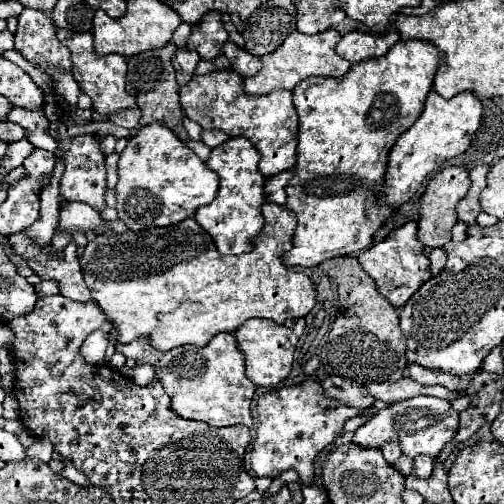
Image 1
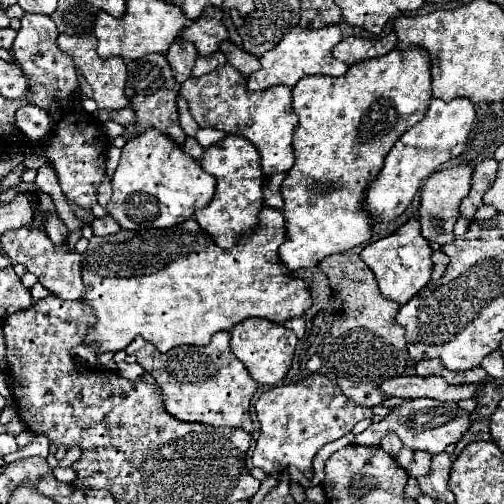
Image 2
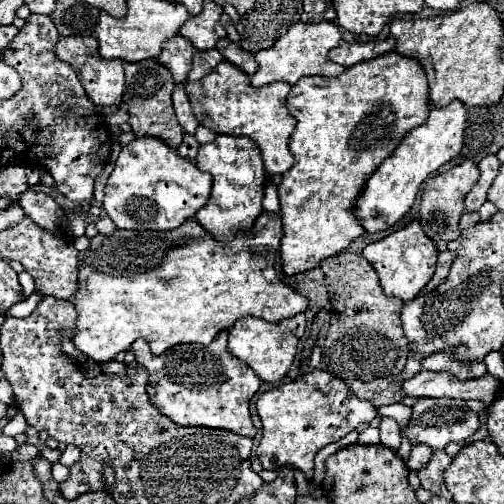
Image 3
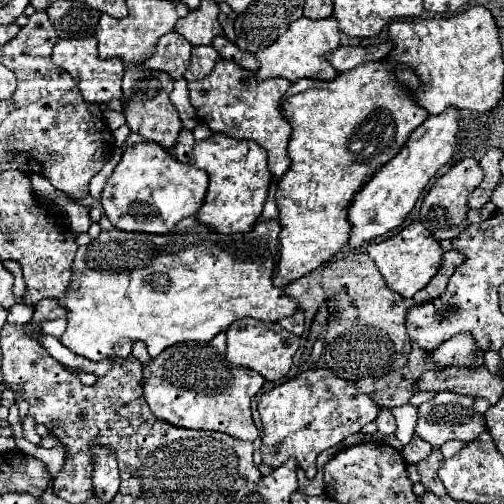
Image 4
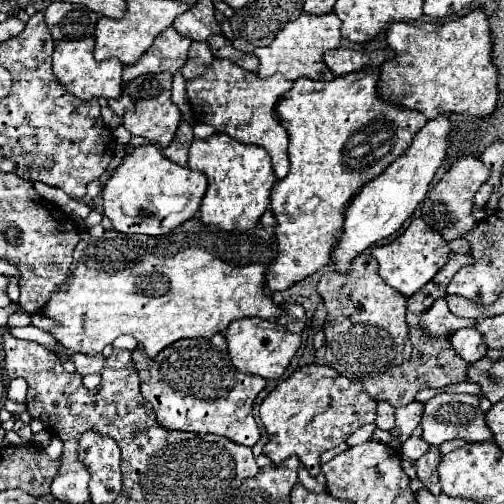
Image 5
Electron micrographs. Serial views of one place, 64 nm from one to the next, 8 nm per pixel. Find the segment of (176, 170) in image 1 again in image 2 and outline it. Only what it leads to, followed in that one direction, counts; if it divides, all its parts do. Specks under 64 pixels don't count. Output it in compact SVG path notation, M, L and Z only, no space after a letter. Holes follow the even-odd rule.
M154 128L140 134L138 138L130 138L126 146L122 148L120 164L112 176L112 198L106 206L108 214L124 228L124 230L136 230L136 228L172 228L188 218L194 216L198 208L204 208L212 196L214 196L216 180L212 174L204 172L200 164L182 152L178 144L172 144L168 136L160 136Z

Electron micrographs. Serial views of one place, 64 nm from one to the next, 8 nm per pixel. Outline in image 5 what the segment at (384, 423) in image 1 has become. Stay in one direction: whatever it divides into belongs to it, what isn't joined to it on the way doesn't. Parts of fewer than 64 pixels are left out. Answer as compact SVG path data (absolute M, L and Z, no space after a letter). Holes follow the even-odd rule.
M436 394L432 400L426 402L424 416L422 416L424 440L432 446L440 446L446 440L466 440L466 442L484 442L492 440L490 428L486 426L486 416L480 410L480 396L472 394Z

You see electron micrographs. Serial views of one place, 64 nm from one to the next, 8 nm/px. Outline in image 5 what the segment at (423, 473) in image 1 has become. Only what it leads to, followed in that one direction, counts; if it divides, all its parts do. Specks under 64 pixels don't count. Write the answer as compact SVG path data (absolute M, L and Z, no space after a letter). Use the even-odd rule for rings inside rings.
M416 426L416 430L410 434L410 438L402 444L400 452L402 452L404 456L408 456L410 460L416 460L416 458L420 458L424 452L428 452L428 444L422 440L422 428L420 428L420 426Z

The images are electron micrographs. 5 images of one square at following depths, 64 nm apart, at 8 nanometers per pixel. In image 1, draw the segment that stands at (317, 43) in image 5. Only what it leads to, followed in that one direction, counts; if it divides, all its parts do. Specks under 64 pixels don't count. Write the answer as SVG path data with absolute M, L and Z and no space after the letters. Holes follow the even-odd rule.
M328 28L328 32L320 32L312 36L300 34L298 30L294 30L274 52L262 56L262 64L264 64L262 70L256 76L244 80L244 90L248 94L260 96L260 94L268 94L280 88L292 90L300 80L308 76L334 76L334 78L344 76L350 70L350 64L344 58L336 56L334 52L340 38L342 38L340 32L336 32L334 28Z

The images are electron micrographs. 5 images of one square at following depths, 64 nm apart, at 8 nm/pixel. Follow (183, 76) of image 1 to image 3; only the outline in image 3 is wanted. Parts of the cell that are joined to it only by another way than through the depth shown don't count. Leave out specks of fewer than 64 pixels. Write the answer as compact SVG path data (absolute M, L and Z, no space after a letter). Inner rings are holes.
M176 34L164 42L162 52L156 60L172 72L172 78L176 84L182 84L190 72L192 56L194 56L192 42L184 40L184 36Z

